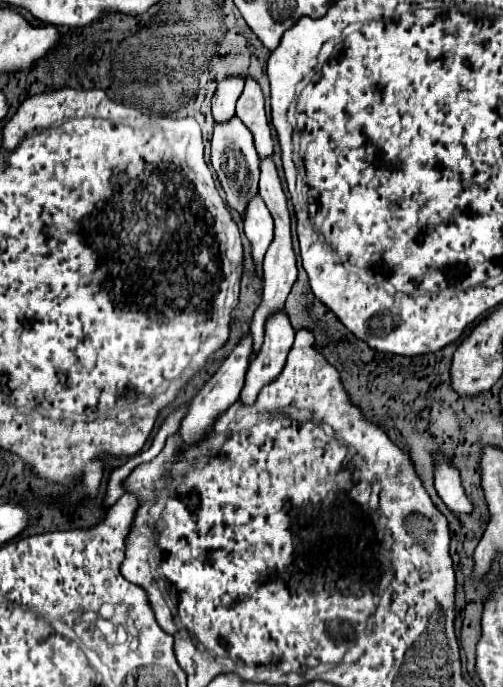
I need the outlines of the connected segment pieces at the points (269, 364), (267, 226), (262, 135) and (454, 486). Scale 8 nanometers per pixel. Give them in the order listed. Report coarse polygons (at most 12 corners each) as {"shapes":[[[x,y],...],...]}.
{"shapes":[[[284,310],[266,322],[264,346],[250,364],[242,404],[280,376],[294,328]],[[252,196],[244,212],[244,232],[252,242],[258,276],[272,242],[272,216]],[[246,78],[236,116],[254,134],[260,156],[272,156],[264,94]],[[436,458],[438,496],[454,512],[472,512],[458,470]]]}

